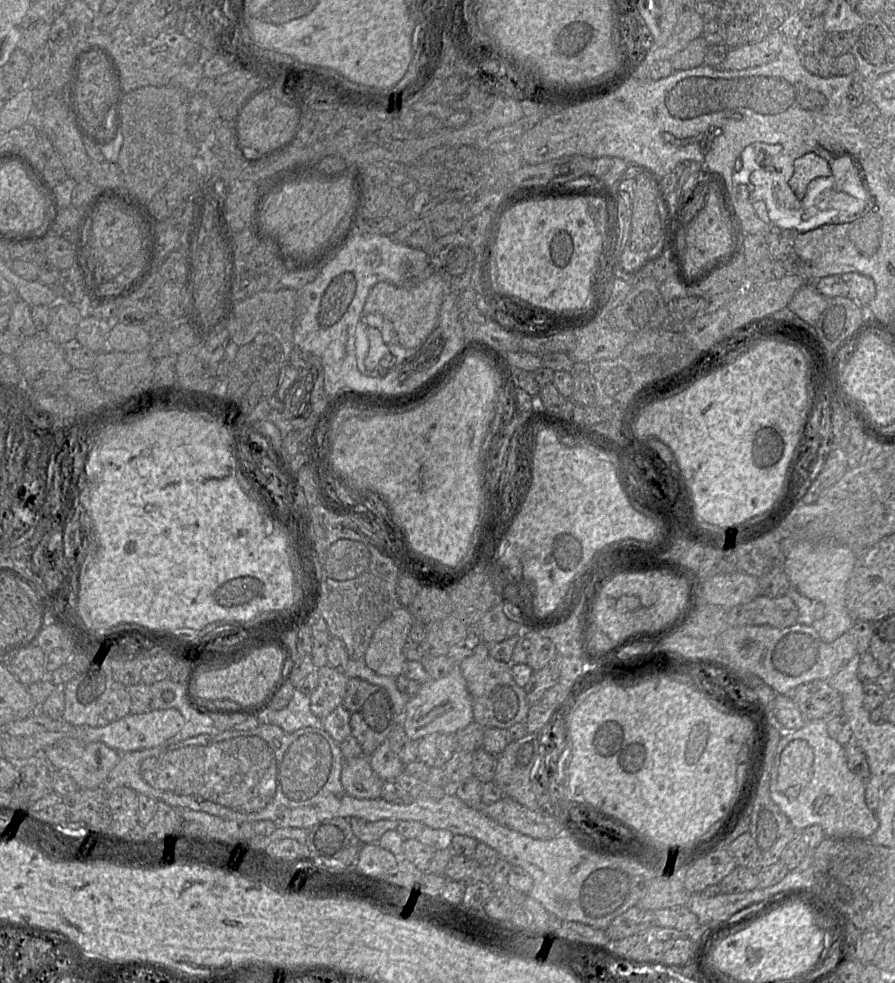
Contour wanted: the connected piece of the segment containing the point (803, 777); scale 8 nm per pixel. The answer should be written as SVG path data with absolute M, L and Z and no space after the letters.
M805 740L789 742L780 754L777 790L795 799L812 778L813 761L813 750Z

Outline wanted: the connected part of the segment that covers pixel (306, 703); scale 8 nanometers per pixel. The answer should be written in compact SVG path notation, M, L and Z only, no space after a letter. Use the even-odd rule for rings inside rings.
M295 689L289 704L273 713L273 724L288 733L308 727L322 727L323 719L311 711L310 695Z

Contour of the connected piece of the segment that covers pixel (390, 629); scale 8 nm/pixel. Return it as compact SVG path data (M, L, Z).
M407 607L395 609L375 630L363 658L366 665L382 676L403 674L404 645L413 623Z

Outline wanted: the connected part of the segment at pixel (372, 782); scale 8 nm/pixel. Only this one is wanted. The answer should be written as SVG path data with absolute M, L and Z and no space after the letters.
M360 756L344 759L341 783L352 797L375 799L381 795L383 780L371 768L369 758Z

